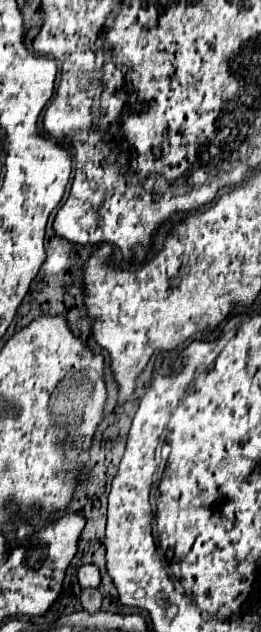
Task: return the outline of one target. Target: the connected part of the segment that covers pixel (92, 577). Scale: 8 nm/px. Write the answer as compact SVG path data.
M84 564L78 568L78 582L82 588L98 588L100 570L96 564Z

